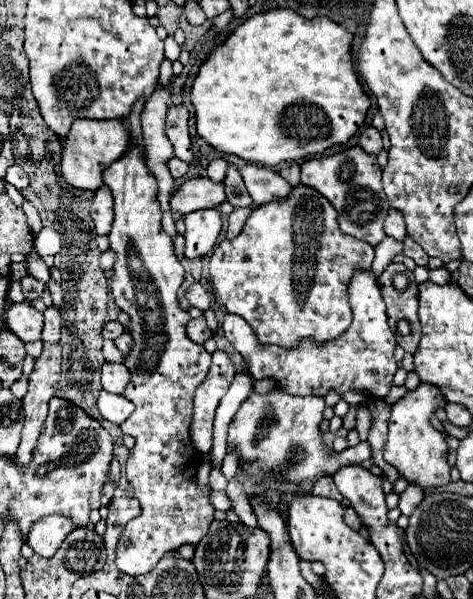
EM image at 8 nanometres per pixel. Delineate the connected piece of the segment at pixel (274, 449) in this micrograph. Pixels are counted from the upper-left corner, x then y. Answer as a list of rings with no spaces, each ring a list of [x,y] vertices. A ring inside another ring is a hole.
[[[275,387],[265,395],[253,391],[229,423],[227,453],[235,453],[239,469],[263,489],[269,489],[269,483],[275,477],[281,477],[293,485],[301,485],[303,481],[333,476],[349,463],[363,463],[371,459],[371,445],[367,441],[361,441],[357,447],[340,453],[328,451],[319,429],[319,423],[323,421],[323,409],[325,397],[315,393],[301,397],[291,395],[281,387]]]

